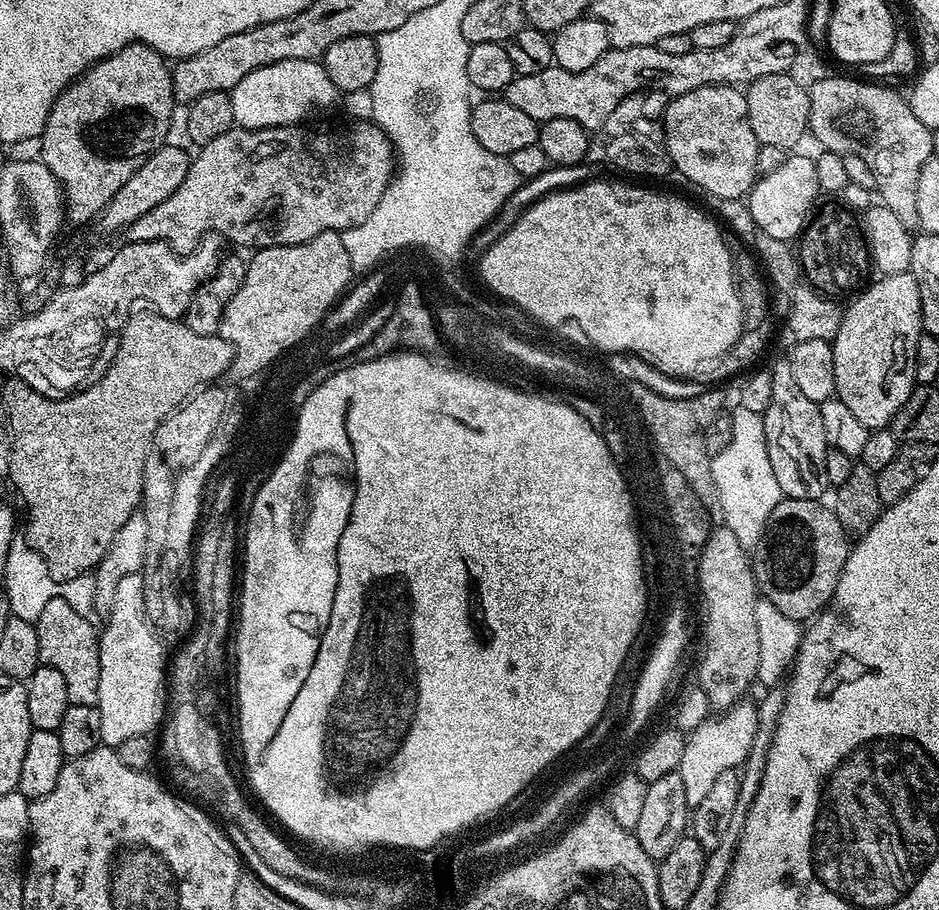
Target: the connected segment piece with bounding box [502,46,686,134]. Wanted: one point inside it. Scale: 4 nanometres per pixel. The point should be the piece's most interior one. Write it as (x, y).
(590, 97)

